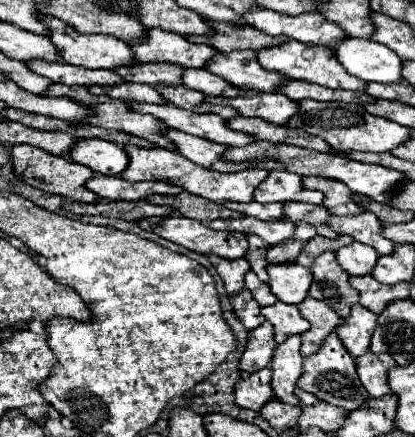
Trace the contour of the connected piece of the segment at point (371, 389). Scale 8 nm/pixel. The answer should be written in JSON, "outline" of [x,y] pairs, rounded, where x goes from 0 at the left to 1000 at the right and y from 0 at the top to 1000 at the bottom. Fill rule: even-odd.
{"outline":[[[882,805],[863,819],[853,819],[853,828],[858,828],[858,851],[896,911],[940,902],[940,888],[930,879],[930,851],[940,847],[940,838],[949,842],[954,828],[935,810]]]}

